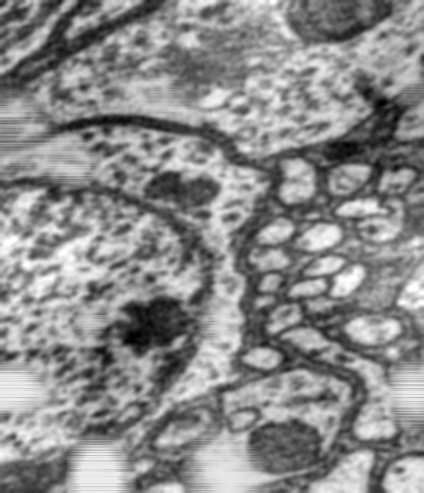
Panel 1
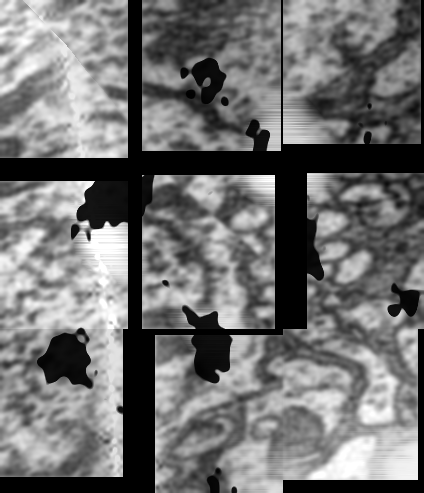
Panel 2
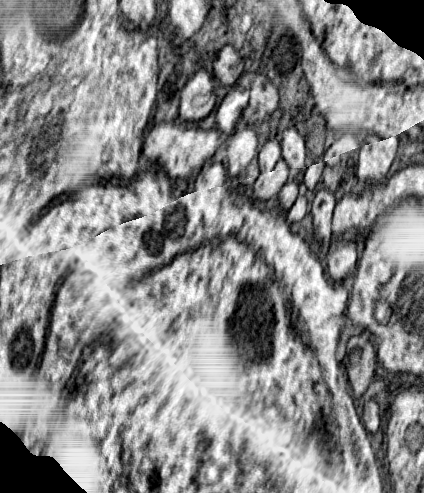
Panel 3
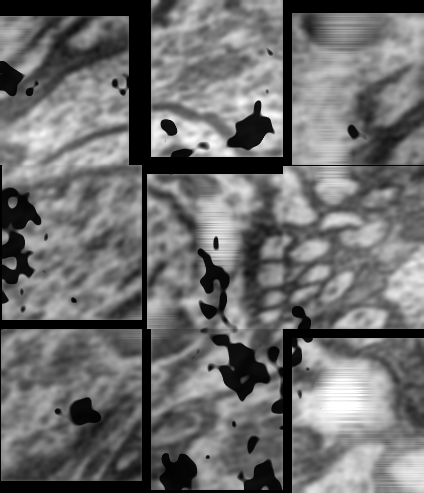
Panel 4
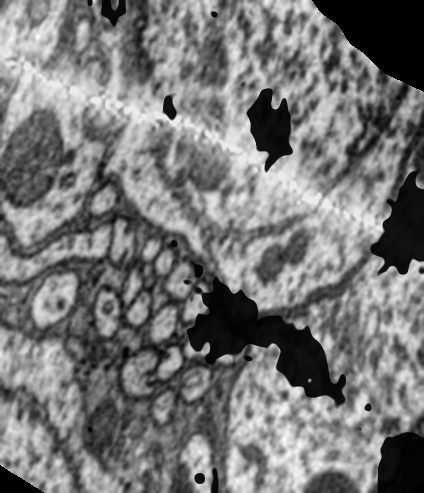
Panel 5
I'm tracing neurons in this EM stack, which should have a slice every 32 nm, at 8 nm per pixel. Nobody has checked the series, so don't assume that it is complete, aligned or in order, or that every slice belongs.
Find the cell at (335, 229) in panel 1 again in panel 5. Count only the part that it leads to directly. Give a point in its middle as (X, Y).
(161, 330)

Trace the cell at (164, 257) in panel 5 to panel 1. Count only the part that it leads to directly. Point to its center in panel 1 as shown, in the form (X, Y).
(269, 284)

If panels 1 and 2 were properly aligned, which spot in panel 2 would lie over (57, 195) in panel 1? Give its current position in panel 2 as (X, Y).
(60, 236)

